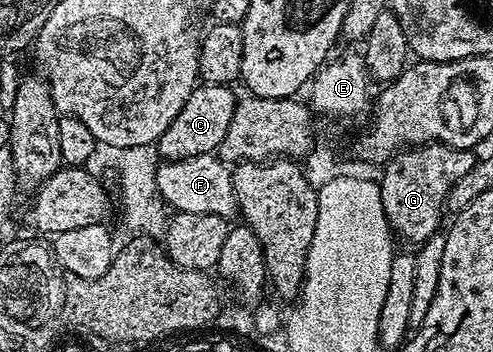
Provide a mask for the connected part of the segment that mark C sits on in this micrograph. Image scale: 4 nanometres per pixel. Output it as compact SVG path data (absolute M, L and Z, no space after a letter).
M196 84L195 90L189 95L189 99L181 111L177 111L177 117L159 137L157 150L163 161L180 161L206 153L214 154L219 145L225 139L225 131L229 129L229 119L233 117L237 94L234 88L226 85Z

